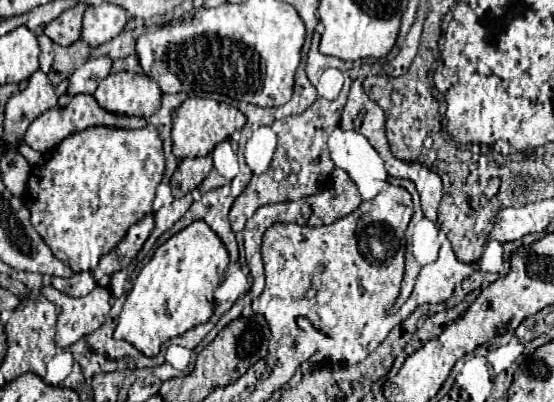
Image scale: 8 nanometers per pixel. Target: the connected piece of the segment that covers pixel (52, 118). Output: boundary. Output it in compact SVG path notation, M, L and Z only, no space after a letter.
M78 94L74 96L71 102L64 108L50 109L46 113L42 113L36 121L30 123L28 131L24 133L24 141L40 151L40 153L46 153L48 149L56 147L56 143L60 143L64 137L68 137L72 131L80 131L84 127L92 127L92 125L110 125L110 127L118 127L118 129L140 129L144 127L148 121L144 117L136 117L136 115L116 115L116 113L110 113L106 109L102 109L94 95L90 94Z

